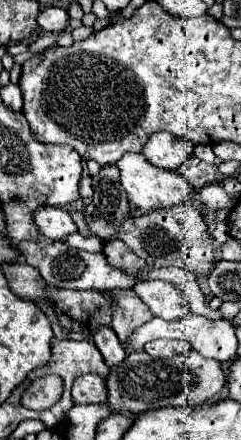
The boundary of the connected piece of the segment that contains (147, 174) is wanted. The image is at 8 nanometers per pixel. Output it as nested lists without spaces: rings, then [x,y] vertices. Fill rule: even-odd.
[[[127,152],[117,162],[117,166],[121,170],[121,184],[127,190],[129,202],[133,206],[141,208],[143,212],[151,212],[151,210],[159,210],[159,208],[171,208],[171,206],[191,202],[193,190],[191,190],[191,186],[187,184],[187,180],[181,174],[169,172],[169,170],[159,170],[159,168],[147,164],[143,154],[139,154],[139,152]]]

